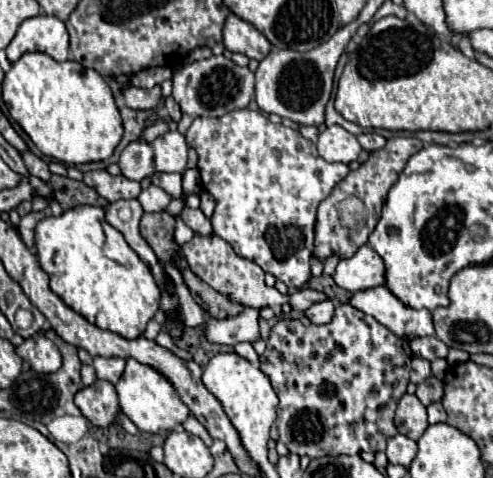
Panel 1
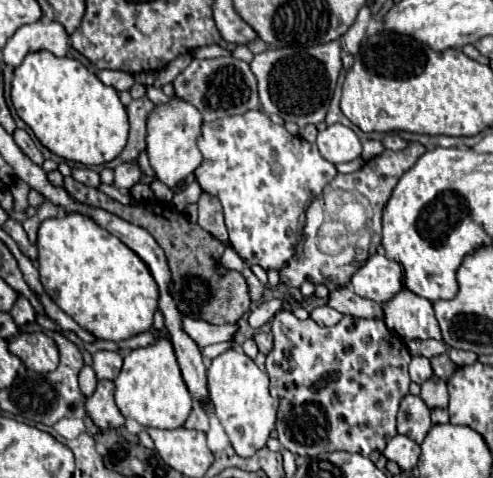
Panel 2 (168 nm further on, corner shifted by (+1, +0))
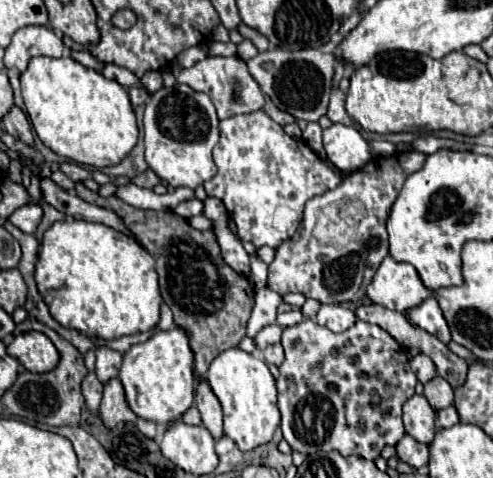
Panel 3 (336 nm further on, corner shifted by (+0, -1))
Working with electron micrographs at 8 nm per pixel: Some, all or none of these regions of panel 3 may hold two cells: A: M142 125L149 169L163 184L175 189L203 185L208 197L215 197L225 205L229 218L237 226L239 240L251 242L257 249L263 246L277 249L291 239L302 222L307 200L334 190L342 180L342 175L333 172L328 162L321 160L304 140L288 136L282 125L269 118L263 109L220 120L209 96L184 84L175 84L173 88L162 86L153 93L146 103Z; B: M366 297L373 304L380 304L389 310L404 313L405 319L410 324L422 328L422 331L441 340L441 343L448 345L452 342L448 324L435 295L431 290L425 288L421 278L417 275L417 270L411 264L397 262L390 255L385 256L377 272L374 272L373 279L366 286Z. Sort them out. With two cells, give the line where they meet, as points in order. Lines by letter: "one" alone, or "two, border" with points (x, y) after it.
A: two, border (220, 120), (217, 124), (218, 139), (211, 150), (211, 157), (216, 171), (201, 184)
B: two, border (432, 294), (417, 304), (403, 312)

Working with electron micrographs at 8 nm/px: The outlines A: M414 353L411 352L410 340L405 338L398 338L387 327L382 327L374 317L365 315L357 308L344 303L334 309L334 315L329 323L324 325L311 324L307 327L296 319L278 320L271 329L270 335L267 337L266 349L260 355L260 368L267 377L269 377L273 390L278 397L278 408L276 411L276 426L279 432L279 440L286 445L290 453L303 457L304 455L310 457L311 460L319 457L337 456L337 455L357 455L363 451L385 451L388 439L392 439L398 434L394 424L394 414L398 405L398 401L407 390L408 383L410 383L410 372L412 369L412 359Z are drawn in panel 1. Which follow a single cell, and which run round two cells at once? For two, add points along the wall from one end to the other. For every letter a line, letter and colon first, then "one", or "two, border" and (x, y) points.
A: one

